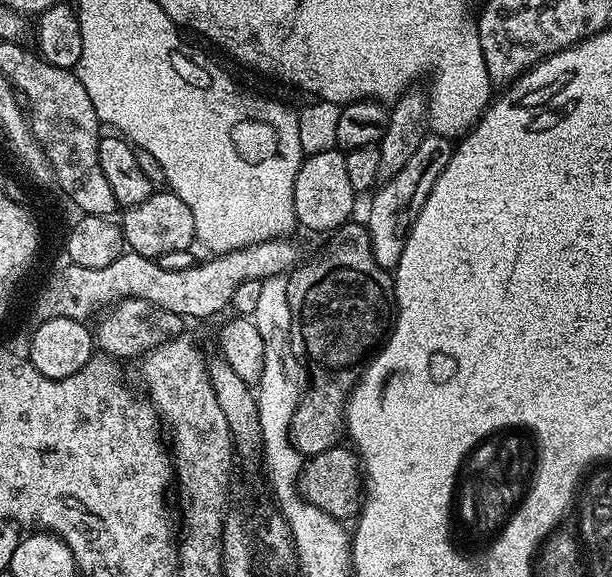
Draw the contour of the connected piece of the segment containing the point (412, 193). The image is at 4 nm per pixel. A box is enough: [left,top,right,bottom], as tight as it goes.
[366,135,453,270]

